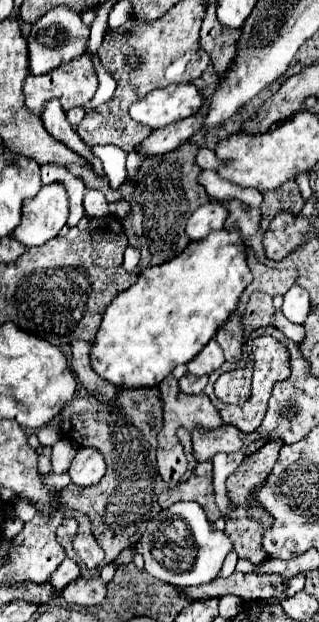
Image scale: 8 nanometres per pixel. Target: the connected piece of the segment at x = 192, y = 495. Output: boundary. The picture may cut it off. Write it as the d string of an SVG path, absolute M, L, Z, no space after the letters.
M199 462L191 474L189 480L165 490L161 496L159 496L159 506L161 508L169 508L171 504L175 502L181 502L181 500L195 500L203 506L207 518L211 522L219 520L221 512L215 504L215 496L213 496L213 480L211 480L211 462Z

